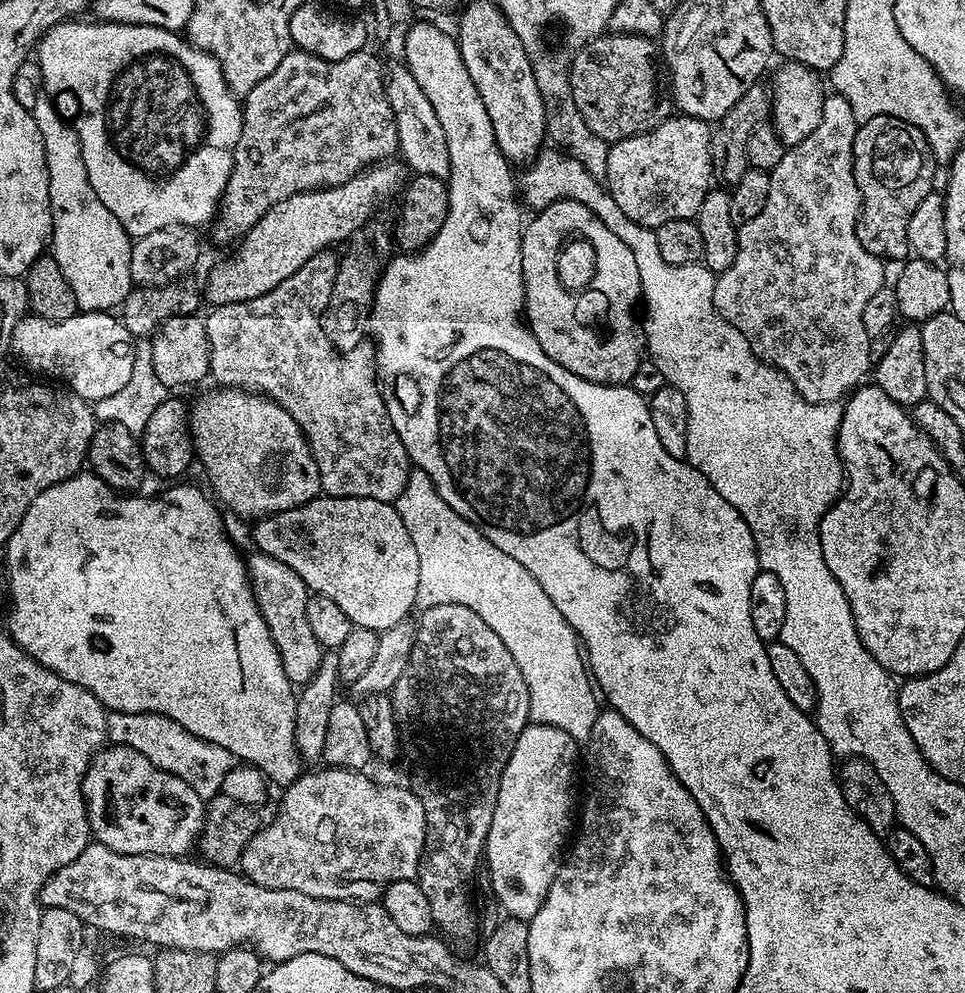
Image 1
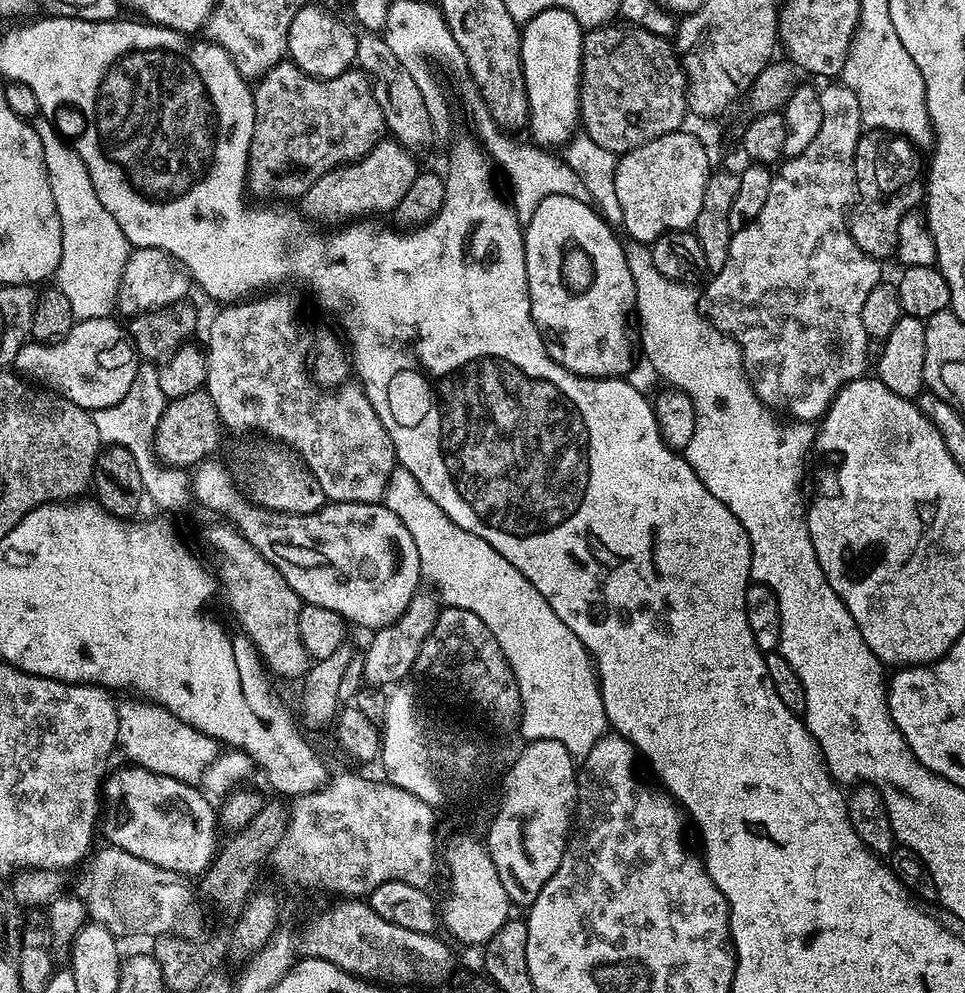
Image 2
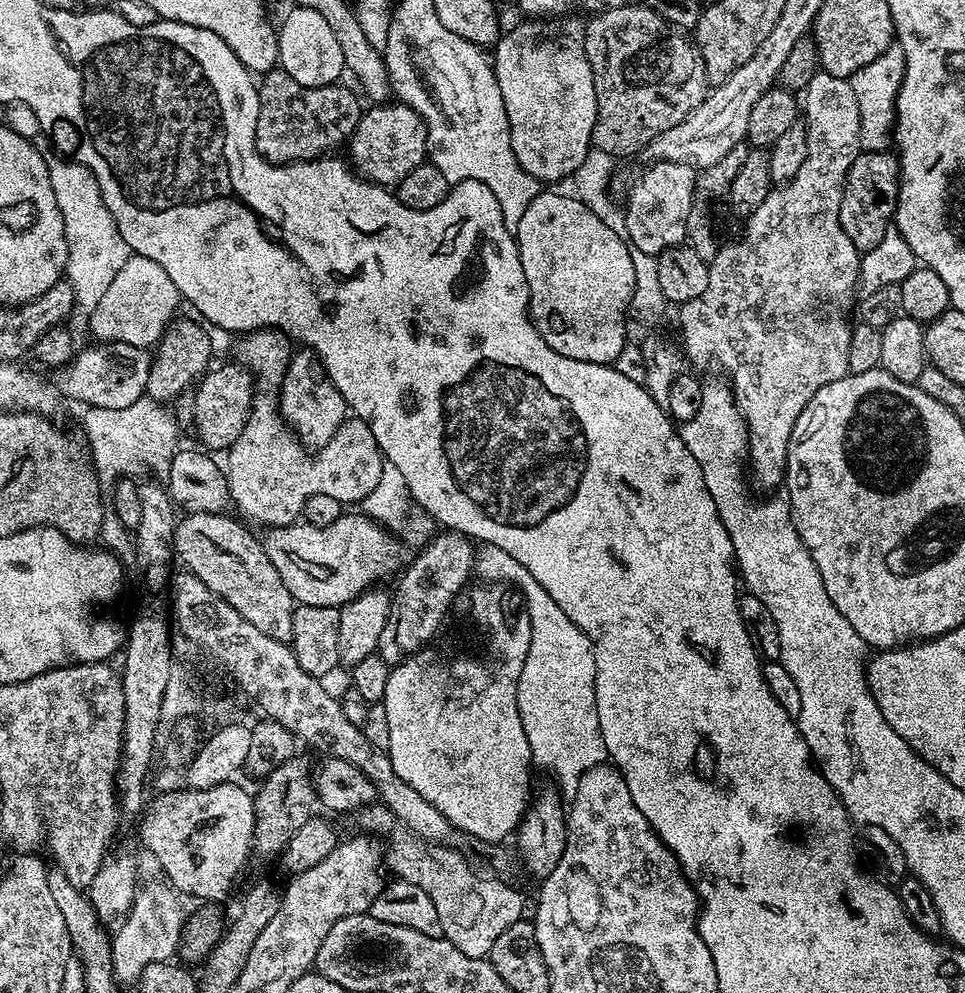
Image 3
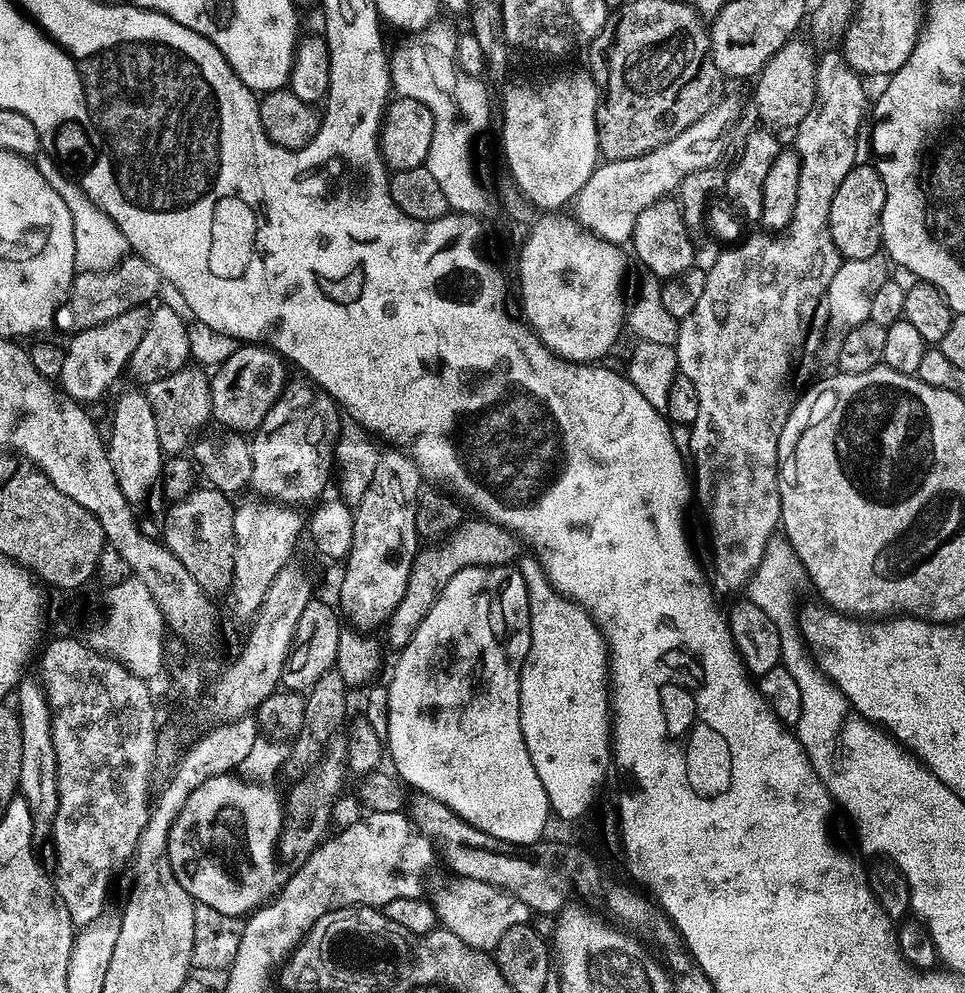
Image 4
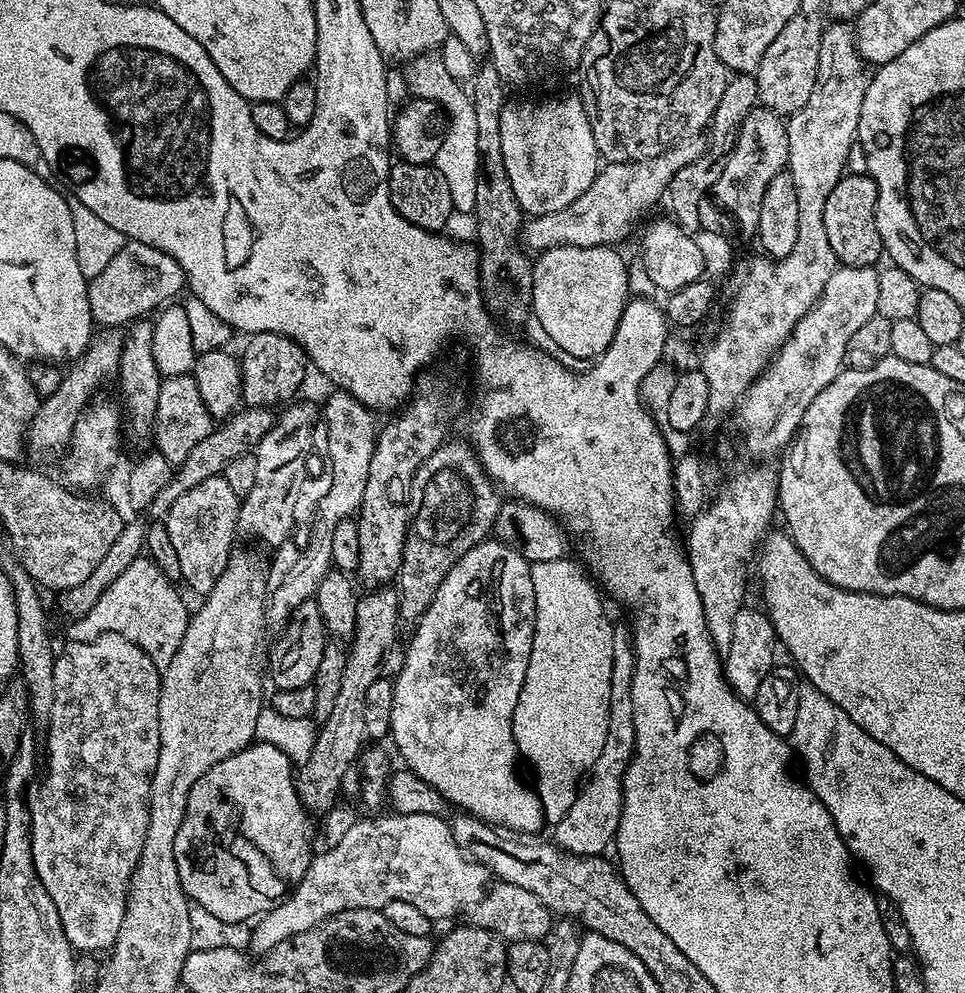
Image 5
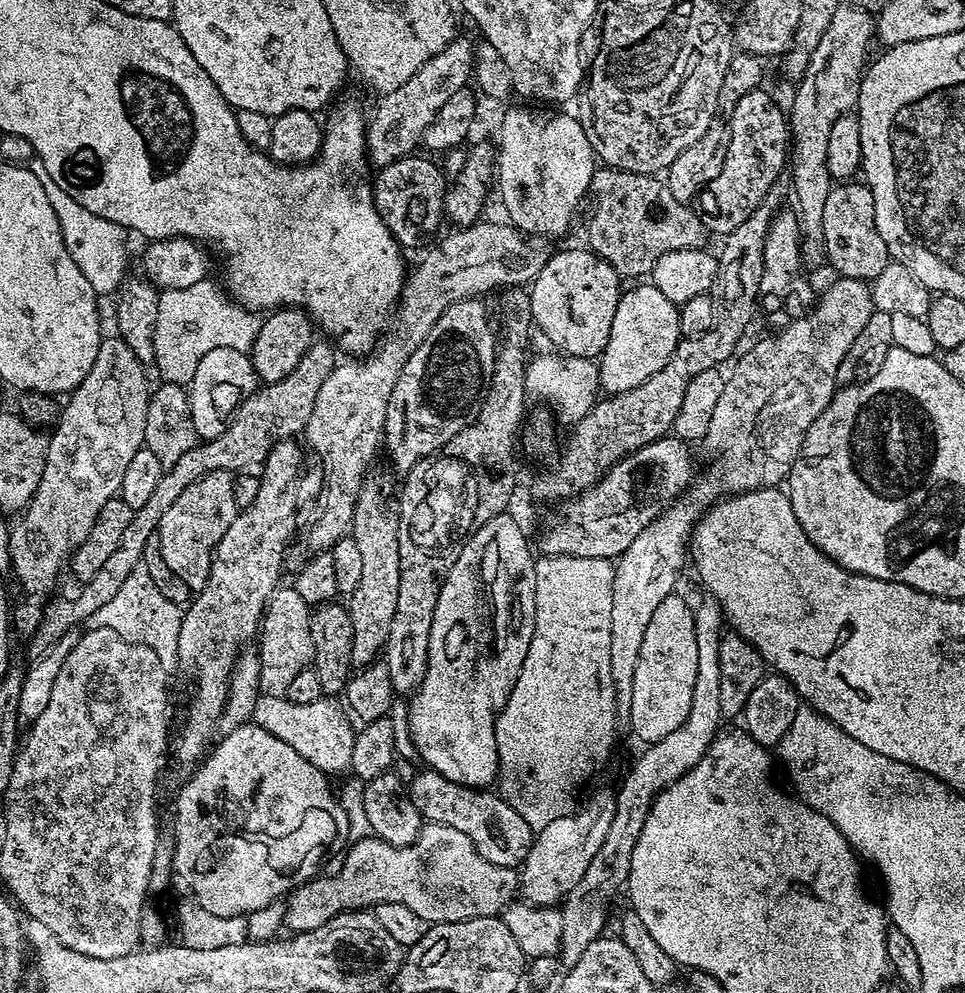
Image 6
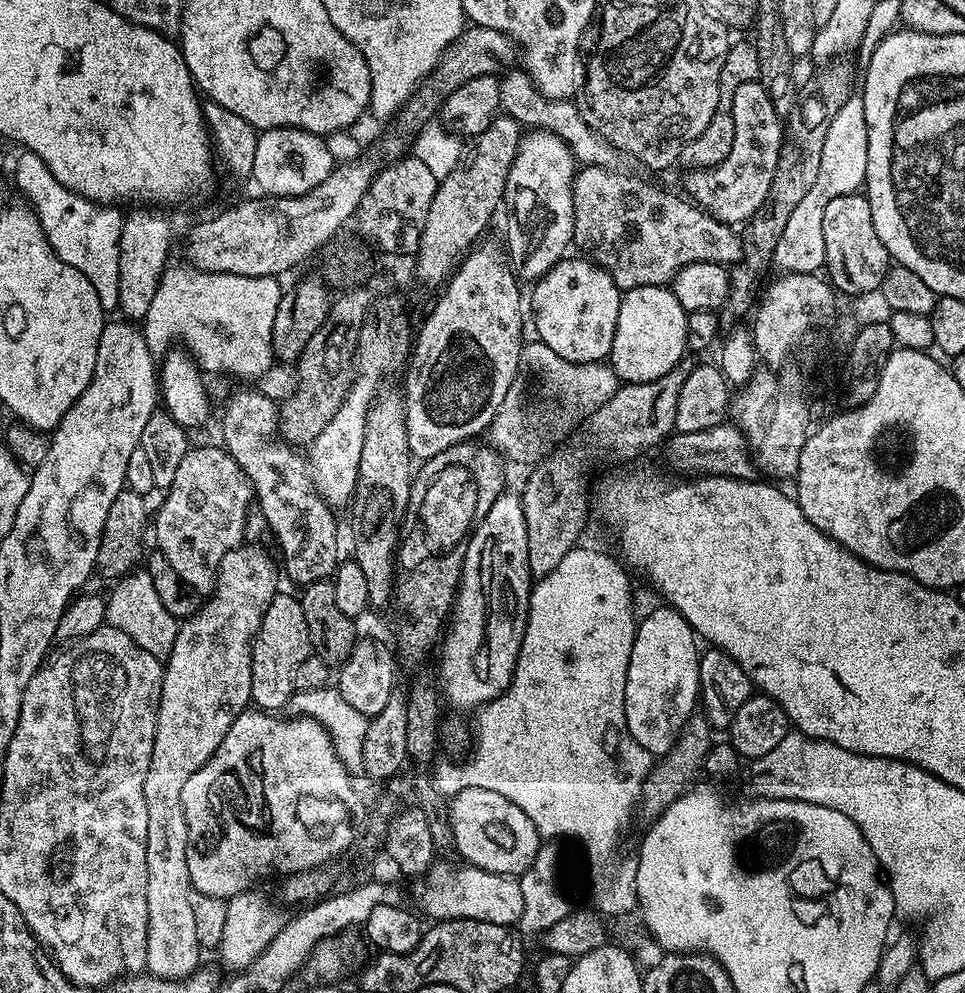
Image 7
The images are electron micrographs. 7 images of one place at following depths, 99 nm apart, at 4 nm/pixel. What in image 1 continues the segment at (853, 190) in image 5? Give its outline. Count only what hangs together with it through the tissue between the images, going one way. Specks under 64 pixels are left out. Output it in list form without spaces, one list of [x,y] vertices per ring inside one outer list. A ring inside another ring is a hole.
[[[888,116],[873,117],[856,129],[852,161],[862,201],[856,226],[862,246],[885,262],[903,261],[910,252],[910,216],[914,214],[914,210],[918,210],[922,198],[934,191],[932,179],[936,176],[938,163],[932,156],[927,138],[922,130],[906,121]]]

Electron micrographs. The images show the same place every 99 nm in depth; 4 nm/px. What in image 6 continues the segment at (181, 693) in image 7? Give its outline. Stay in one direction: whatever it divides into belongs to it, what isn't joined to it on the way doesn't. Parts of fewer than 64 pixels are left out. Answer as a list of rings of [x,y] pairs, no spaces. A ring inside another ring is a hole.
[[[295,439],[291,440],[279,440],[273,447],[269,448],[268,455],[264,457],[262,461],[262,469],[264,468],[264,474],[262,473],[262,479],[259,481],[260,489],[258,490],[257,497],[254,498],[254,502],[243,508],[243,510],[237,511],[234,522],[230,522],[230,526],[226,530],[226,534],[222,534],[222,538],[218,542],[218,546],[214,550],[212,555],[212,565],[210,566],[210,574],[208,575],[208,581],[206,586],[202,586],[202,590],[195,593],[191,597],[190,603],[183,609],[184,617],[182,618],[182,626],[178,630],[178,658],[180,663],[178,665],[179,671],[185,672],[186,675],[192,679],[192,701],[188,704],[188,713],[184,716],[184,729],[180,732],[180,737],[175,737],[174,740],[174,752],[176,748],[176,760],[180,764],[192,764],[195,765],[197,761],[205,755],[206,749],[209,747],[208,739],[212,736],[212,731],[217,731],[220,715],[224,712],[224,707],[228,701],[228,683],[232,677],[232,671],[236,665],[236,660],[239,658],[242,649],[248,644],[257,639],[260,630],[260,621],[264,618],[264,609],[268,607],[268,600],[272,597],[273,592],[276,591],[278,585],[281,583],[280,570],[284,566],[284,551],[288,548],[288,539],[292,536],[292,527],[296,524],[296,509],[298,504],[296,500],[289,498],[290,493],[293,491],[295,482],[293,477],[295,476],[295,467],[298,457],[302,454],[302,448],[296,445]]]

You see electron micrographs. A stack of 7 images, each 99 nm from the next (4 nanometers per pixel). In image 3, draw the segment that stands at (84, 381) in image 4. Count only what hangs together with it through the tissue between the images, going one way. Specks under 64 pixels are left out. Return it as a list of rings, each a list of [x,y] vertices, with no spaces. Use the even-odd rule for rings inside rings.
[[[132,254],[107,287],[106,294],[95,301],[93,308],[96,309],[88,320],[88,328],[97,336],[97,341],[128,343],[148,350],[172,323],[179,304],[182,304],[182,297],[178,286],[170,282],[170,274],[166,274],[166,270],[162,270],[154,258]]]

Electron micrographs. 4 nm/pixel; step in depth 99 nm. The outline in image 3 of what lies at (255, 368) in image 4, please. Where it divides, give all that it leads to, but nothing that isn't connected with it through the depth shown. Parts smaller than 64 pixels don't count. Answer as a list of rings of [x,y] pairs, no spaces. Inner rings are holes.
[[[239,363],[224,364],[221,368],[213,367],[199,381],[195,389],[196,397],[192,400],[192,416],[196,419],[196,432],[200,435],[200,440],[205,449],[221,448],[227,450],[231,448],[232,443],[242,434],[242,430],[248,421],[248,415],[252,409],[252,397],[254,395],[254,377],[249,369],[240,367]]]

